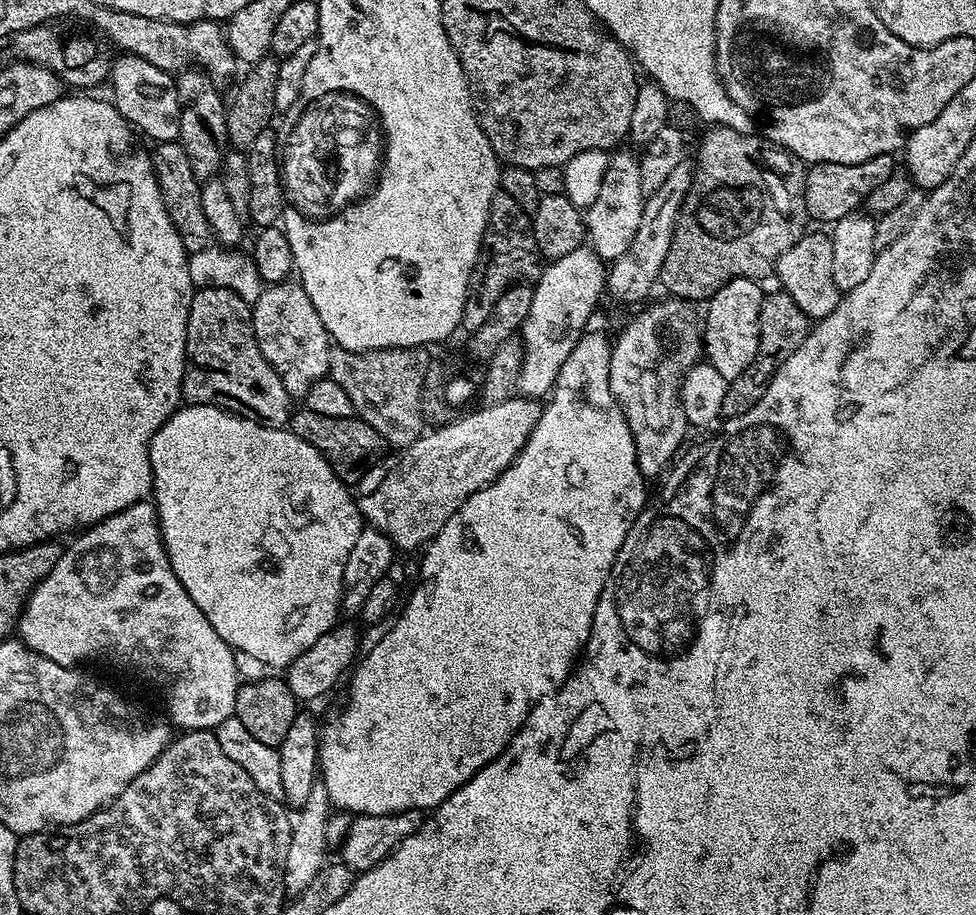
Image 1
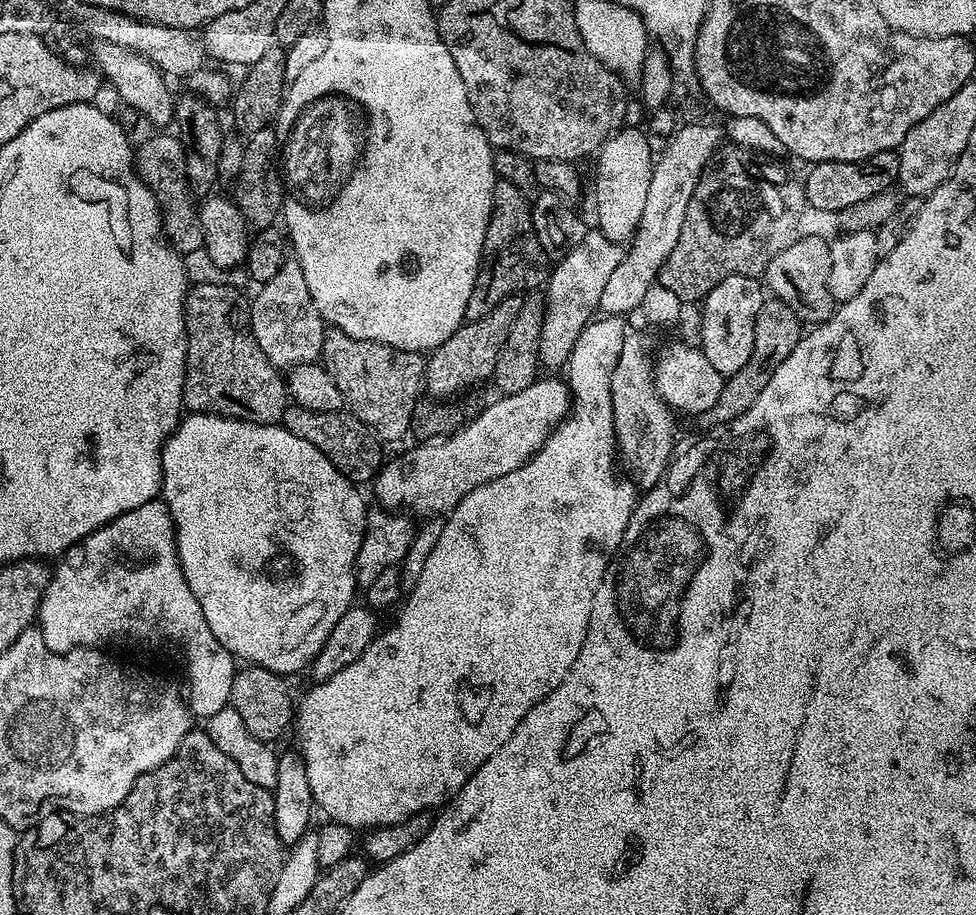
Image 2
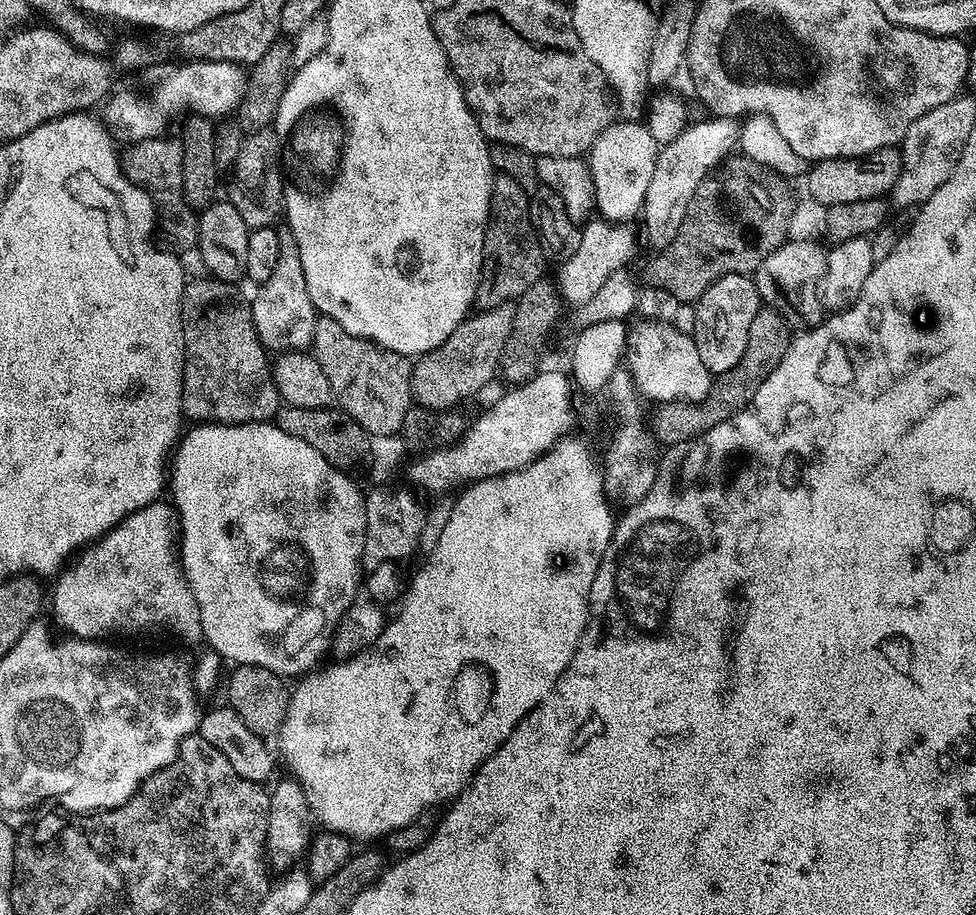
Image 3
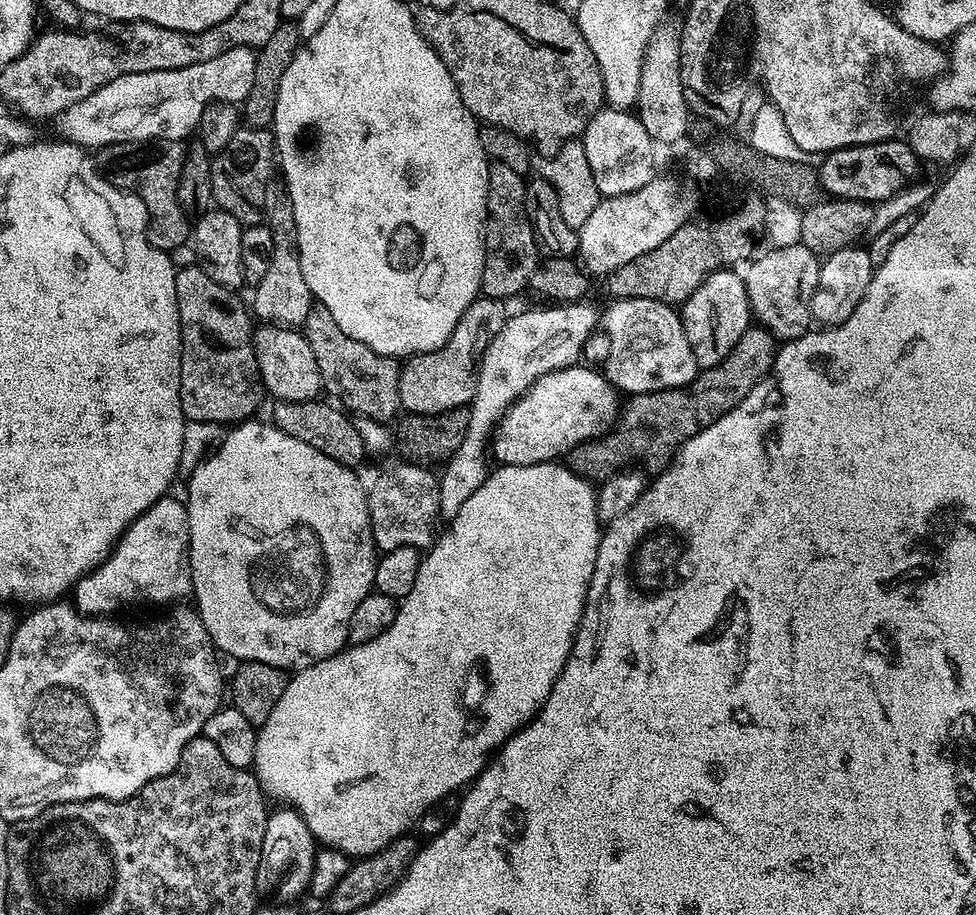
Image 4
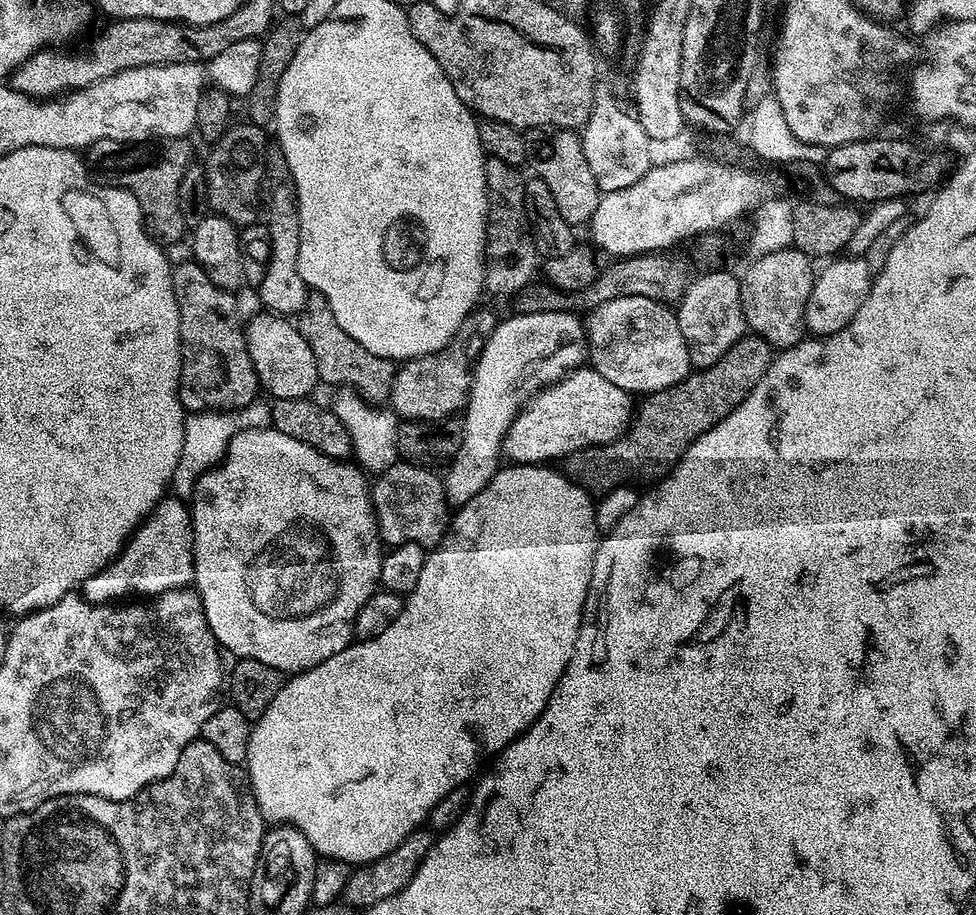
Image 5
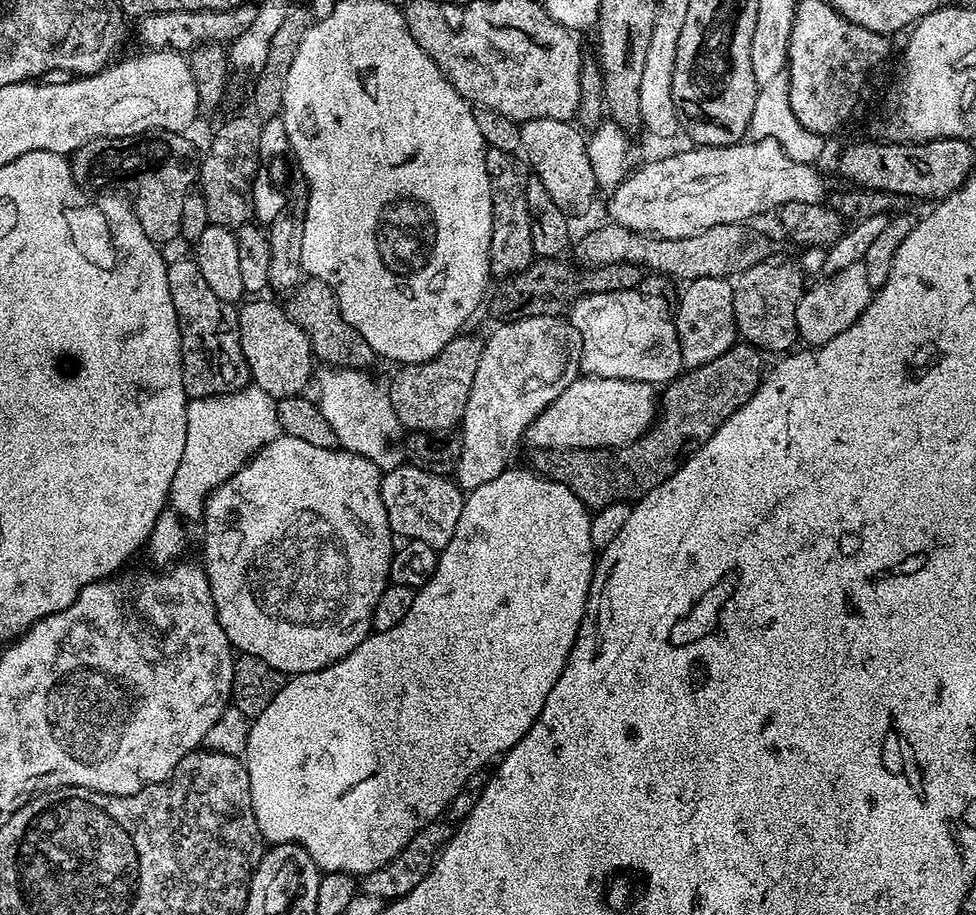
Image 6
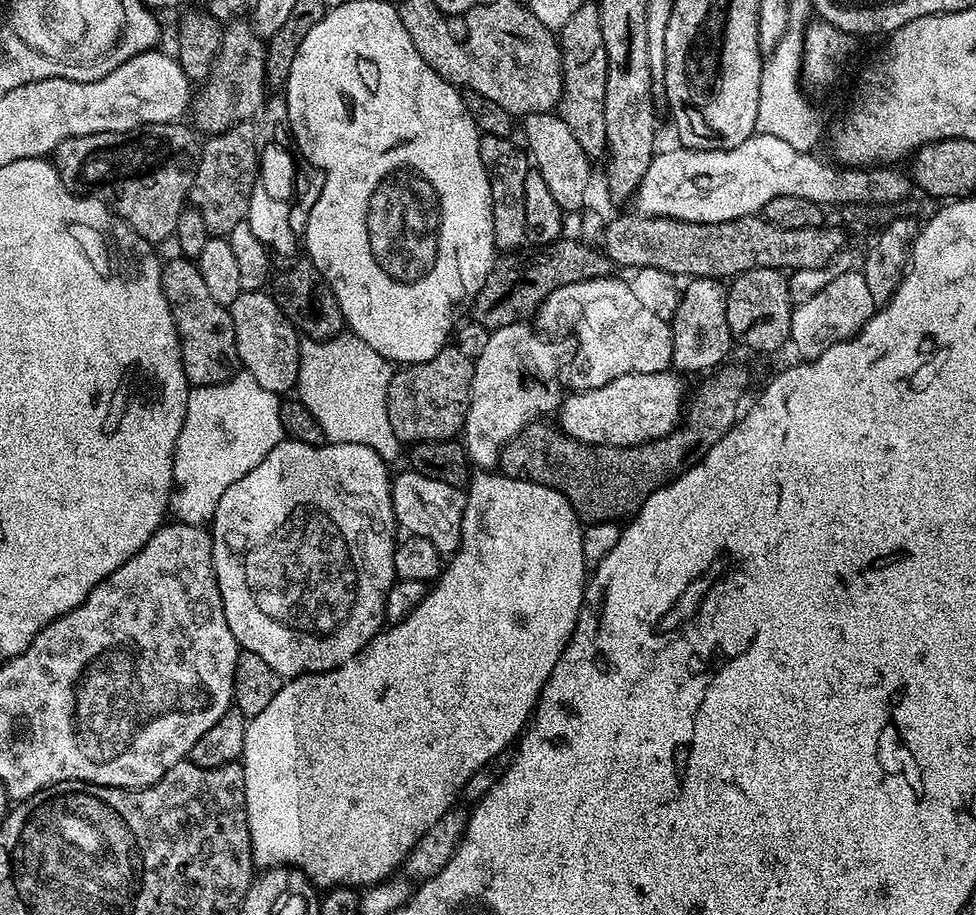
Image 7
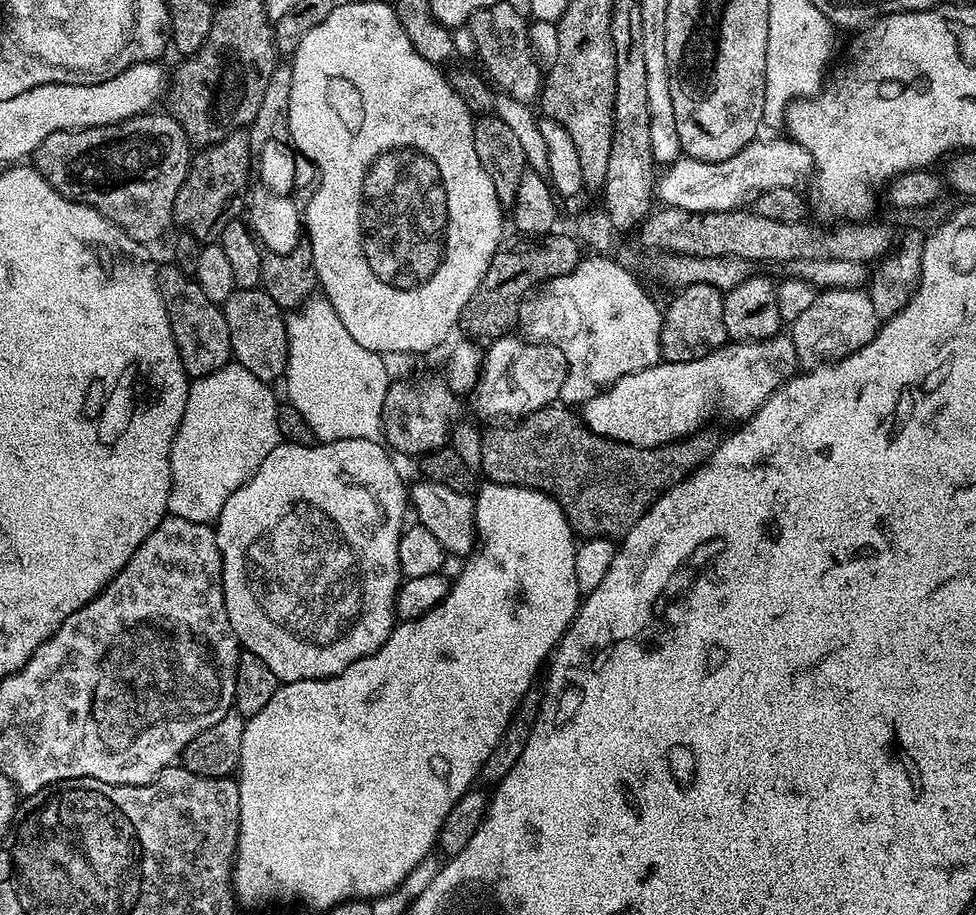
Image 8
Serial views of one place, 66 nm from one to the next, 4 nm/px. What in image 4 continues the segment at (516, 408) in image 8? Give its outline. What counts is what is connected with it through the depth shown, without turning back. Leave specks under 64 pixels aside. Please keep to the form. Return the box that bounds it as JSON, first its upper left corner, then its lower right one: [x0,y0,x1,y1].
[439,302,602,522]

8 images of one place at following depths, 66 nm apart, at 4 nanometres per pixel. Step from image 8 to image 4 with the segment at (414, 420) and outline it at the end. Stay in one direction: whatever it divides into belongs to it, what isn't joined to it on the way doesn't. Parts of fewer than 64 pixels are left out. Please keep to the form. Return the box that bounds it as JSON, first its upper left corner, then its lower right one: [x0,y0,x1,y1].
[400,298,506,414]

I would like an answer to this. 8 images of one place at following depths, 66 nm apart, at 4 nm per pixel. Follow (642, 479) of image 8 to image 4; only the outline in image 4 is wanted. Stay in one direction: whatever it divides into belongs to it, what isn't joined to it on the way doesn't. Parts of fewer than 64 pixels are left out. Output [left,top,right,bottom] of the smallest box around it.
[566,326,778,482]

